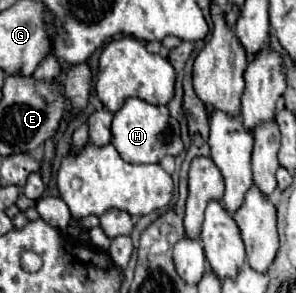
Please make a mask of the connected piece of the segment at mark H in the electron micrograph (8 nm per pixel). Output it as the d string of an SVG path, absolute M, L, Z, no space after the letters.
M127 98L123 106L115 112L111 134L113 134L111 140L113 146L117 148L121 158L129 164L153 164L159 162L165 154L177 156L183 150L183 142L179 136L179 122L169 114L161 112L157 106L147 104L145 100L139 98Z

